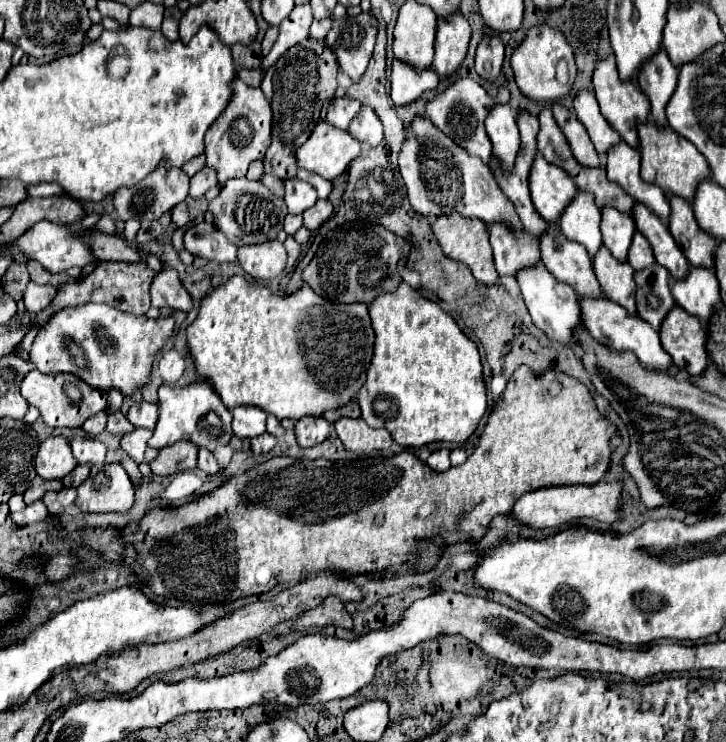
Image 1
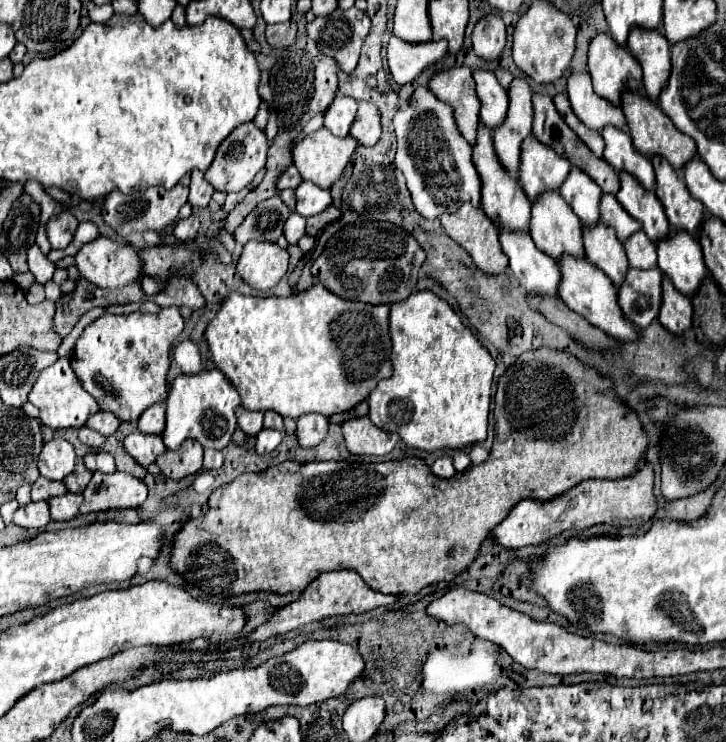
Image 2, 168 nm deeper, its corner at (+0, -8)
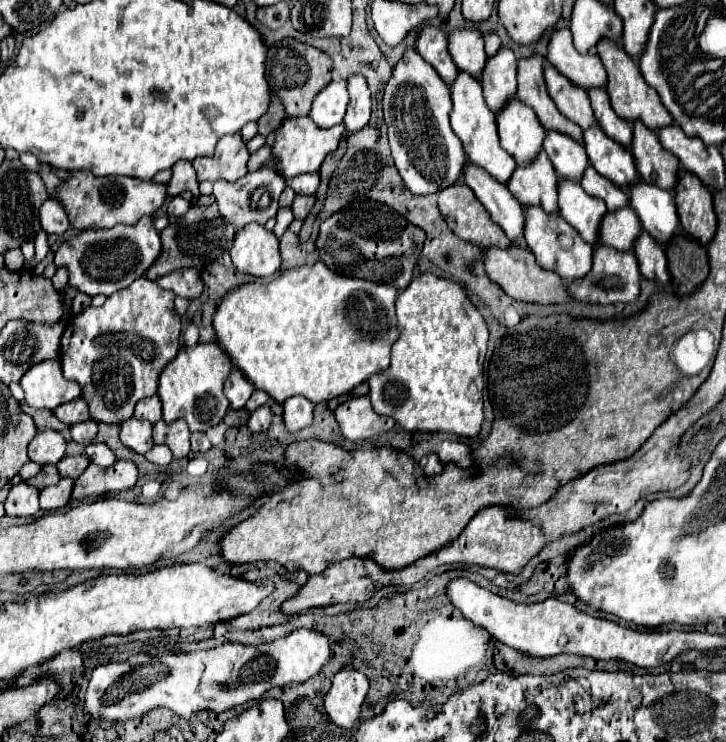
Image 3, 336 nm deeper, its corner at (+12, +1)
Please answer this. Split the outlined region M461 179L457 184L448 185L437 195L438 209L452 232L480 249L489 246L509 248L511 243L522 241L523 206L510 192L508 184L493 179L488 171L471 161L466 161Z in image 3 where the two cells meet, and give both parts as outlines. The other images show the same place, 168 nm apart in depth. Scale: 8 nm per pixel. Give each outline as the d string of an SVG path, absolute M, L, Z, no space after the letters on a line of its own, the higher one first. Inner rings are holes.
M466 161L461 177L476 195L477 200L490 213L492 221L502 227L511 243L523 240L524 211L519 200L508 189L507 183L499 182L488 175L488 171Z
M462 180L457 184L448 185L448 187L439 192L437 202L444 221L448 223L448 227L459 238L471 242L471 244L478 246L480 249L486 249L489 246L498 248L509 248L511 246L509 236L504 233L502 227L492 221L490 213L486 211L486 208L477 200L471 188L466 183L463 183Z

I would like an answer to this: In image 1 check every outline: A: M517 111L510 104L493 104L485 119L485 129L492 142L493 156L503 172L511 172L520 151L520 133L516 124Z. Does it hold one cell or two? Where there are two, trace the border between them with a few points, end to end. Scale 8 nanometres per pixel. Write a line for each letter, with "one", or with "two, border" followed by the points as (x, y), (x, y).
A: one

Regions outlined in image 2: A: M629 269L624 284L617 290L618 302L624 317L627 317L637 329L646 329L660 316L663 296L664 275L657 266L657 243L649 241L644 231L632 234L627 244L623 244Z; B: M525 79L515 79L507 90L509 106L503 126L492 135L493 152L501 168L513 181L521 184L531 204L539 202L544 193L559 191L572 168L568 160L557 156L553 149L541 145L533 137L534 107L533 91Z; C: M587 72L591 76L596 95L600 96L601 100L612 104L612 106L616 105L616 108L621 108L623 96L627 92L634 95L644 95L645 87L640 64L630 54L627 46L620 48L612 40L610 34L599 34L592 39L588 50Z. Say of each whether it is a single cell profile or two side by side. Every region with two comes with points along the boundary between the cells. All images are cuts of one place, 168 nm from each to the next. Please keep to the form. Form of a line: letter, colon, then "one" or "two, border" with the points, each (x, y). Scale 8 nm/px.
A: two, border (656, 267), (646, 269), (629, 268)
B: two, border (532, 136), (529, 136), (521, 145), (518, 169), (519, 181)
C: one

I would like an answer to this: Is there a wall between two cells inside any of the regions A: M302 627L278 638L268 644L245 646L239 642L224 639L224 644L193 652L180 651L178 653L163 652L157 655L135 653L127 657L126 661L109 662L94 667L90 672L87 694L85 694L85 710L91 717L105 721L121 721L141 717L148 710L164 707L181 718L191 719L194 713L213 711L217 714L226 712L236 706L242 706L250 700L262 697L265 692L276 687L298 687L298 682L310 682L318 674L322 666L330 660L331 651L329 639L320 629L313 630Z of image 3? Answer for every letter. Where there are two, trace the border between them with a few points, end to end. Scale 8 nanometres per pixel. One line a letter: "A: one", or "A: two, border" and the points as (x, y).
A: one

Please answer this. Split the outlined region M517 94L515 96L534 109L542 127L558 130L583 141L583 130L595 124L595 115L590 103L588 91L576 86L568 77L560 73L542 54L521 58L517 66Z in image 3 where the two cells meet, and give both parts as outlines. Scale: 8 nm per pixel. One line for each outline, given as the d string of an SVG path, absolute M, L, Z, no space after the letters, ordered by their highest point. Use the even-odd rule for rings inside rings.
M539 53L518 61L518 87L515 96L534 109L536 117L546 131L558 130L582 142L583 131L580 126L572 120L567 120L550 97L543 72L545 61L544 56Z
M547 60L543 68L546 87L567 120L572 120L583 130L588 130L595 124L595 115L590 103L588 91L576 86L568 77L560 73Z

